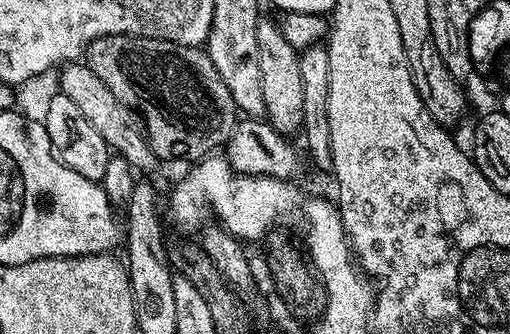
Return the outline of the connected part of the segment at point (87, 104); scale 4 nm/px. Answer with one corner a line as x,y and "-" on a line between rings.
73,61
61,66
58,71
58,91
59,94
70,97
74,105
78,105
82,117
90,121
90,125
98,133
98,137
106,141
108,148
122,156
141,176
156,177
152,175
159,173
162,163
150,149
143,130
138,126
132,112
125,109
122,101
118,101
118,97
114,97
110,89
106,89
106,84
99,79
98,73
88,68
87,62

